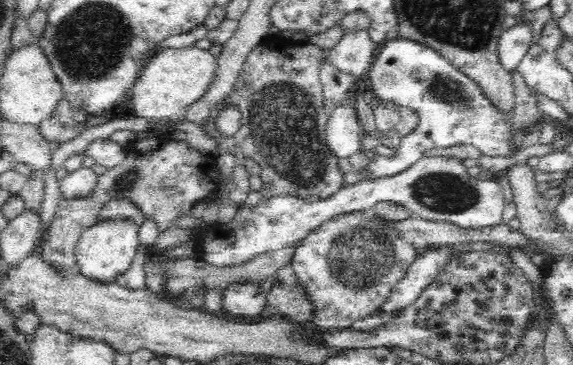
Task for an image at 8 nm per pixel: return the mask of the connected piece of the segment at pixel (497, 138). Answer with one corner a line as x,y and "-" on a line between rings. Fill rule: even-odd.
398,37
386,41
381,45
376,53
375,60
371,63
368,76
376,95
376,100
388,101
400,108
408,108
418,116
416,128
402,136
402,142
396,148
395,155
392,157
377,156
374,163
362,170
362,176
371,181
377,178
388,178
404,172
406,168
412,167
426,157
428,150
444,150
444,148
454,148
454,146
472,146
483,156
512,156
516,154
516,138
518,131
515,129
515,111
501,110
495,106
485,91
466,74
463,74
457,67
452,66
445,58
442,58
435,50
429,46
410,42
410,39

